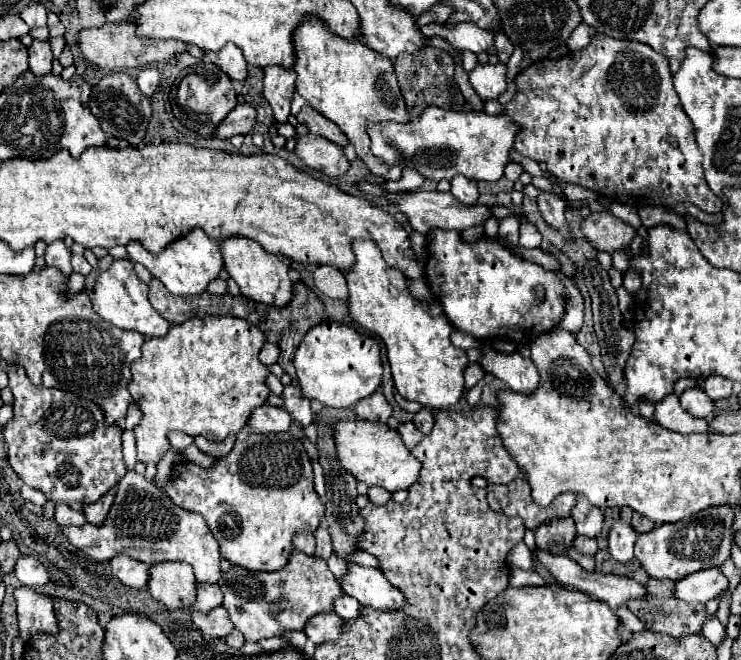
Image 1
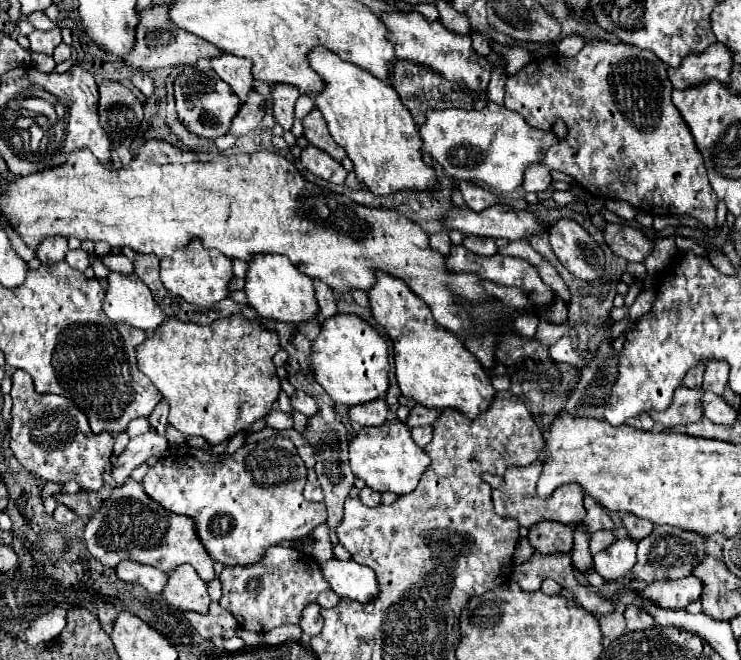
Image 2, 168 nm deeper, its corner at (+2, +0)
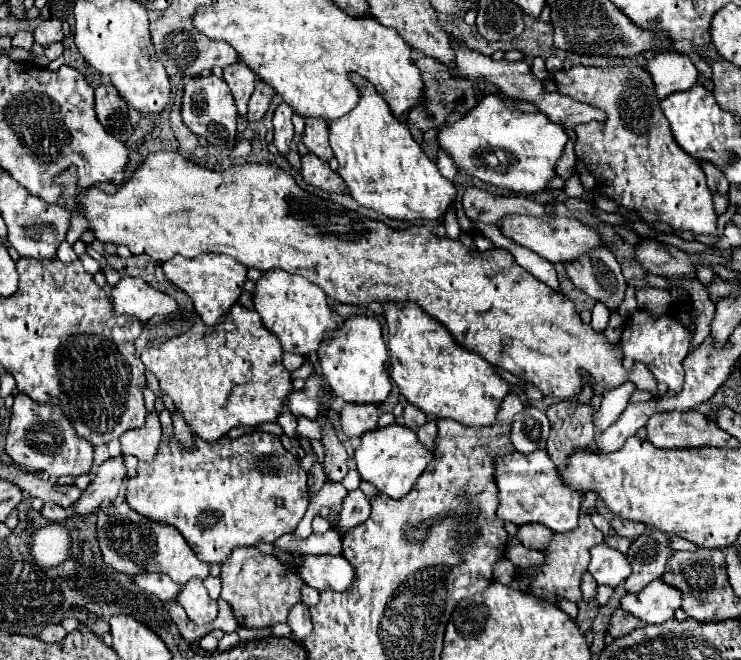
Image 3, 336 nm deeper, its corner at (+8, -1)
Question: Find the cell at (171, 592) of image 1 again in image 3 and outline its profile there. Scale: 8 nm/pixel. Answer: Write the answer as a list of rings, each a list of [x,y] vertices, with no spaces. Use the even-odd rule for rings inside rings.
[[[189,580],[183,584],[175,602],[185,608],[187,616],[195,624],[209,624],[217,616],[217,604],[209,598],[201,580]]]

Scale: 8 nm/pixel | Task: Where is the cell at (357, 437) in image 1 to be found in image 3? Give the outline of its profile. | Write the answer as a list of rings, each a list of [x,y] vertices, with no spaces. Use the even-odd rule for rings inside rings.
[[[399,424],[365,432],[361,436],[359,448],[355,450],[355,466],[361,474],[361,480],[373,484],[381,494],[387,494],[389,498],[405,496],[413,488],[417,476],[425,470],[431,458],[433,452],[419,442],[417,434],[411,428]]]

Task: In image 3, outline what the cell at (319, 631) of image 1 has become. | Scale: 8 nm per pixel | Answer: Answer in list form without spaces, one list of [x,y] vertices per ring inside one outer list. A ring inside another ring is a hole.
[[[303,602],[295,604],[295,606],[291,608],[291,612],[289,612],[287,624],[291,626],[293,634],[295,634],[299,640],[303,640],[303,638],[311,632],[311,628],[313,628],[313,626],[311,626],[311,616],[309,616],[309,606],[305,606]]]

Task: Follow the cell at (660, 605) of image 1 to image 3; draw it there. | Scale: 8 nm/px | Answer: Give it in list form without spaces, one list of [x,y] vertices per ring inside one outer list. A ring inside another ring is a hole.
[[[617,608],[611,616],[611,626],[609,626],[609,634],[613,638],[617,636],[623,636],[623,634],[629,634],[631,630],[639,628],[643,622],[641,620],[635,620],[635,616],[631,616],[629,612],[623,612],[623,608]]]

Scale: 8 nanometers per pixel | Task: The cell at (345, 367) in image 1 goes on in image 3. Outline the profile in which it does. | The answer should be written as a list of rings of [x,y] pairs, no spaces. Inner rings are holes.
[[[349,316],[337,330],[331,330],[317,350],[319,366],[333,396],[355,404],[381,404],[389,392],[389,354],[381,324],[371,316]]]

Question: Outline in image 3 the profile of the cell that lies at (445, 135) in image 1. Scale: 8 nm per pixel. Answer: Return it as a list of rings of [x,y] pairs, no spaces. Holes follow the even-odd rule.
[[[487,94],[469,114],[453,124],[441,126],[437,132],[439,148],[453,158],[459,172],[479,178],[485,184],[523,194],[545,190],[545,184],[555,176],[555,164],[565,142],[567,134],[561,124],[551,122],[543,112],[511,112],[495,94]]]

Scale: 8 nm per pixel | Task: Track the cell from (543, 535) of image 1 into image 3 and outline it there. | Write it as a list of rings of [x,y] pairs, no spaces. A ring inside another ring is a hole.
[[[523,524],[519,526],[519,532],[515,534],[525,548],[533,550],[545,550],[547,544],[551,544],[553,532],[549,528],[543,528],[541,524]]]

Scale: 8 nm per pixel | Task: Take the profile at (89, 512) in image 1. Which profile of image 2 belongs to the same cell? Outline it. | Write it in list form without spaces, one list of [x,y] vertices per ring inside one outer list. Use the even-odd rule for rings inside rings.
[[[85,491],[85,493],[77,493],[77,495],[63,495],[63,493],[55,493],[55,499],[57,503],[69,507],[73,513],[77,515],[93,515],[99,511],[101,507],[101,497],[99,493],[91,493],[91,491]]]

